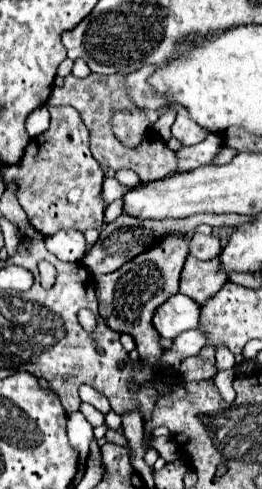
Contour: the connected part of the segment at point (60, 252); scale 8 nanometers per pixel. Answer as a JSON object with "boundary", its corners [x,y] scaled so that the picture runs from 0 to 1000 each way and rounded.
{"boundary":[[[298,470],[214,474],[206,483],[176,487],[176,507],[221,532],[244,532],[244,536],[305,536],[321,528],[321,519],[328,519],[321,483]]]}

